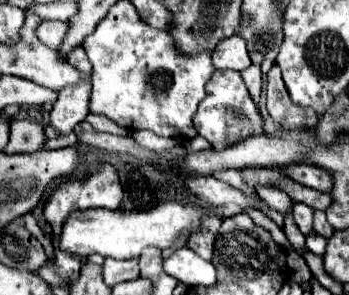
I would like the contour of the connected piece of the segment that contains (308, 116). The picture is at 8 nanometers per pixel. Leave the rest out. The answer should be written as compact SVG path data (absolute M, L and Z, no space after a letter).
M273 64L271 72L267 74L267 110L283 128L313 128L317 122L313 110L293 106L277 64Z

